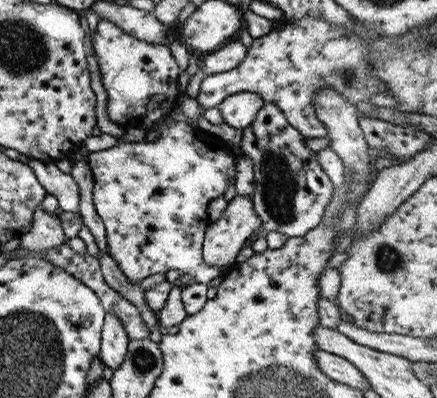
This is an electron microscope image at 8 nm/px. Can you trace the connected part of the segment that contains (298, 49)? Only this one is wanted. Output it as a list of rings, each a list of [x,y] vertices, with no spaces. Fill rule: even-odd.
[[[304,16],[300,19],[282,19],[278,22],[273,23],[271,30],[267,33],[267,35],[254,38],[249,45],[246,54],[243,59],[240,61],[240,64],[237,67],[234,67],[230,71],[226,71],[224,73],[216,73],[212,75],[208,75],[208,77],[204,77],[204,80],[200,82],[200,88],[198,88],[198,92],[196,93],[196,100],[204,109],[208,109],[210,107],[217,107],[217,105],[226,97],[229,97],[233,94],[241,94],[241,93],[251,93],[260,96],[264,103],[273,103],[276,104],[276,107],[280,109],[282,115],[286,119],[286,122],[292,127],[295,128],[296,131],[300,133],[300,136],[308,139],[318,139],[318,137],[326,137],[326,129],[322,127],[322,123],[316,119],[316,113],[314,113],[314,106],[312,96],[316,94],[316,92],[320,92],[320,88],[332,88],[336,94],[342,96],[344,100],[352,103],[354,106],[356,103],[360,103],[360,101],[368,102],[374,94],[380,94],[382,92],[386,92],[386,87],[384,87],[384,83],[380,83],[372,71],[370,71],[370,67],[368,67],[368,61],[366,61],[366,51],[365,49],[365,39],[379,39],[379,35],[374,30],[369,30],[366,26],[358,23],[351,23],[350,25],[350,34],[345,35],[344,29],[338,27],[336,24],[331,24],[325,22],[322,18],[313,18],[312,16]]]

